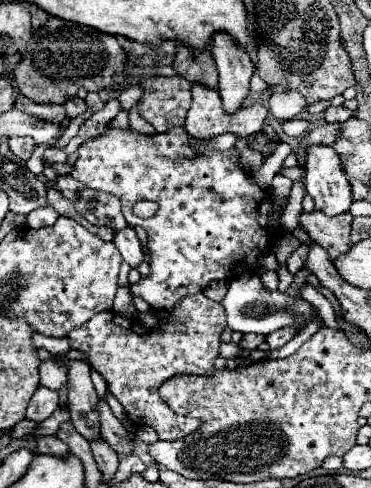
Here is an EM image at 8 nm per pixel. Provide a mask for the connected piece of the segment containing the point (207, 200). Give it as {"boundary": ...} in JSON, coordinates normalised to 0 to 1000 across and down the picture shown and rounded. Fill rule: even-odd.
{"boundary":[[[288,256],[267,281],[235,285],[235,289],[208,305],[208,318],[213,318],[213,322],[208,322],[208,330],[202,330],[202,338],[197,338],[197,350],[191,350],[197,367],[208,367],[218,379],[229,379],[229,383],[240,383],[240,387],[310,400],[310,404],[326,412],[326,432],[332,432],[342,457],[348,457],[353,465],[380,461],[380,465],[396,473],[396,510],[402,510],[402,523],[407,523],[407,535],[402,535],[407,555],[402,555],[396,568],[385,568],[385,572],[375,572],[364,584],[353,584],[353,600],[358,600],[364,609],[380,609],[385,617],[396,617],[396,621],[407,625],[407,633],[418,633],[418,637],[434,637],[434,633],[461,637],[461,633],[472,633],[499,609],[553,596],[558,584],[574,580],[574,576],[623,576],[623,572],[650,568],[650,564],[666,564],[666,559],[693,559],[698,531],[730,514],[730,506],[736,506],[736,498],[730,498],[736,486],[741,486],[747,477],[757,477],[757,441],[747,445],[747,453],[730,449],[730,441],[736,441],[736,432],[741,432],[741,408],[736,408],[736,400],[730,400],[720,387],[709,387],[709,383],[693,379],[693,367],[687,367],[682,359],[671,359],[671,355],[655,346],[655,338],[650,338],[650,330],[644,330],[644,326],[650,326],[650,314],[644,314],[633,301],[623,301],[617,309],[580,309],[574,301],[536,305],[536,301],[515,297],[515,277],[509,277],[493,260],[461,260],[461,264],[445,268],[445,273],[385,277],[385,273],[375,273],[375,268],[353,264],[353,260],[348,260],[348,264],[310,264],[310,260]],[[369,408],[418,412],[418,416],[429,420],[423,436],[418,436],[412,445],[402,445],[402,449],[375,449],[375,445],[364,445],[358,432],[353,432],[353,420],[358,420],[358,412],[369,412]]]}

